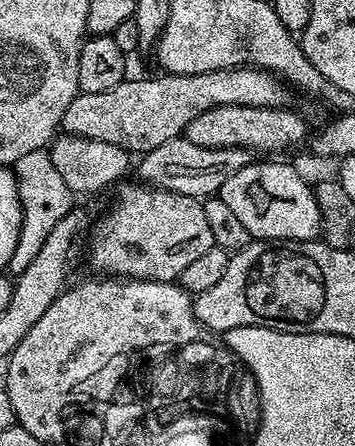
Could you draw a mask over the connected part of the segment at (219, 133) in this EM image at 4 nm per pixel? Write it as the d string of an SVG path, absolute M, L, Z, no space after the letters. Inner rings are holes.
M225 105L214 107L189 121L185 138L193 141L193 145L205 145L205 149L225 149L226 147L245 147L252 153L258 151L283 151L286 147L293 147L309 135L307 123L295 111L290 111L290 106L282 107L242 107L241 105Z

